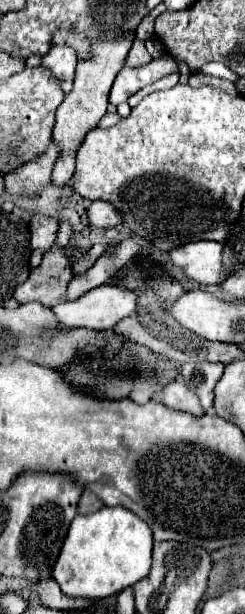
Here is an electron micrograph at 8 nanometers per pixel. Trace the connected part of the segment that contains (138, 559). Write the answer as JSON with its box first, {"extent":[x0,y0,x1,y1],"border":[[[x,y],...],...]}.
{"extent":[50,506,150,598],"border":[[[104,506],[92,514],[76,514],[50,574],[68,596],[108,598],[146,578],[150,566],[150,526],[124,506]]]}

